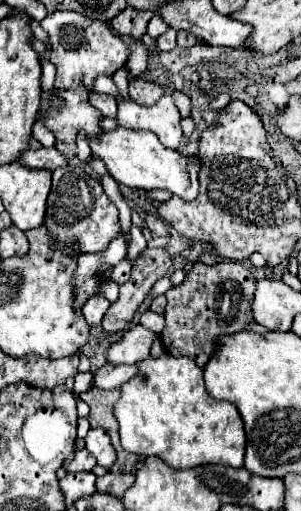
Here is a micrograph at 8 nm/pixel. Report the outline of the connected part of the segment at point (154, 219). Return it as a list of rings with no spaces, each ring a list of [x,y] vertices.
[[[147,214],[147,216],[145,216],[145,224],[147,224],[147,228],[149,228],[153,234],[157,234],[157,236],[169,234],[169,230],[167,230],[165,224],[163,224],[163,220],[161,220],[159,216],[155,216],[155,214]]]

